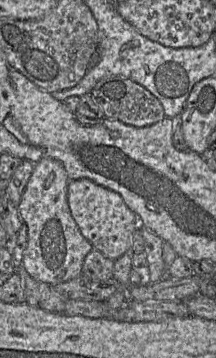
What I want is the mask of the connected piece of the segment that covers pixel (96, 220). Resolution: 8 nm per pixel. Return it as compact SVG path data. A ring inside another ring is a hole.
M90 179L70 180L67 201L81 234L105 257L115 261L130 250L131 237L140 227L137 215L125 204L120 194Z

